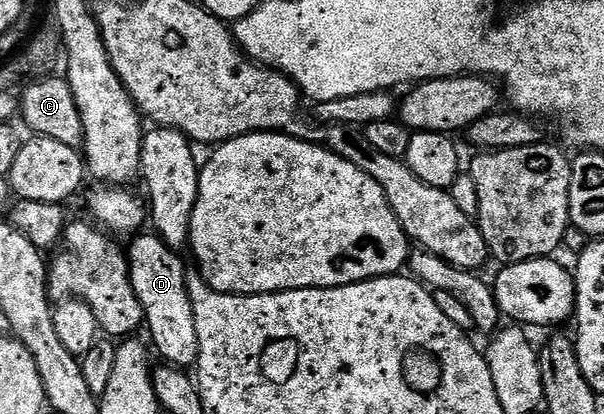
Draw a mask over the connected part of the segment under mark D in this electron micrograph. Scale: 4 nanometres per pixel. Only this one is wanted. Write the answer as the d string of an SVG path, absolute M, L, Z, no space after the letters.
M138 234L128 244L130 262L130 281L132 290L136 290L136 298L140 298L140 306L145 327L150 327L150 336L154 339L153 351L159 361L167 365L190 370L198 363L200 342L196 334L196 314L192 314L192 298L188 294L186 278L188 269L184 261L178 257L175 249L168 247L166 241L157 234L142 236Z

